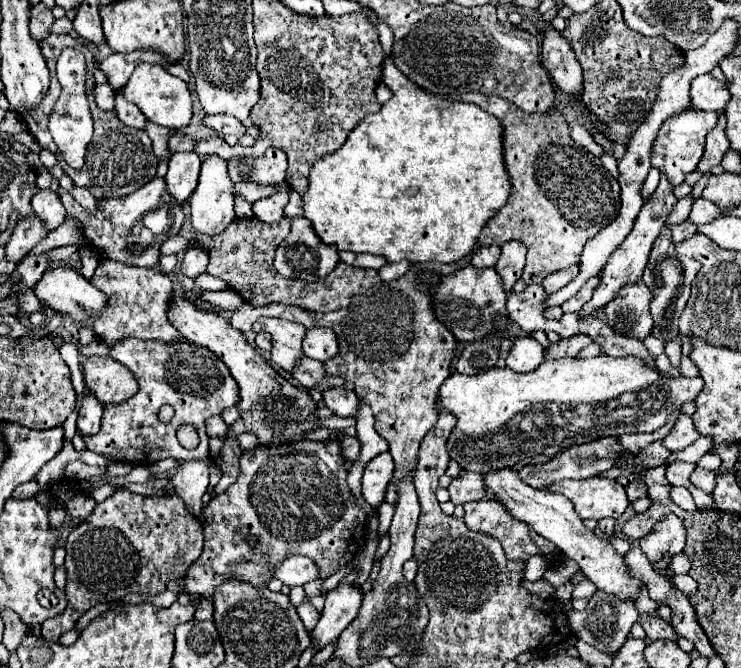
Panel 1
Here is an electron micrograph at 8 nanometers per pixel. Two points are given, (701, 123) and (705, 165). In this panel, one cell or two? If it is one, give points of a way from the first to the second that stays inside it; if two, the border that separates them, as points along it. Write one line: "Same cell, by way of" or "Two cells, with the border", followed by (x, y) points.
Two cells, with the border (697, 170), (704, 153), (706, 136), (717, 124), (719, 115)

